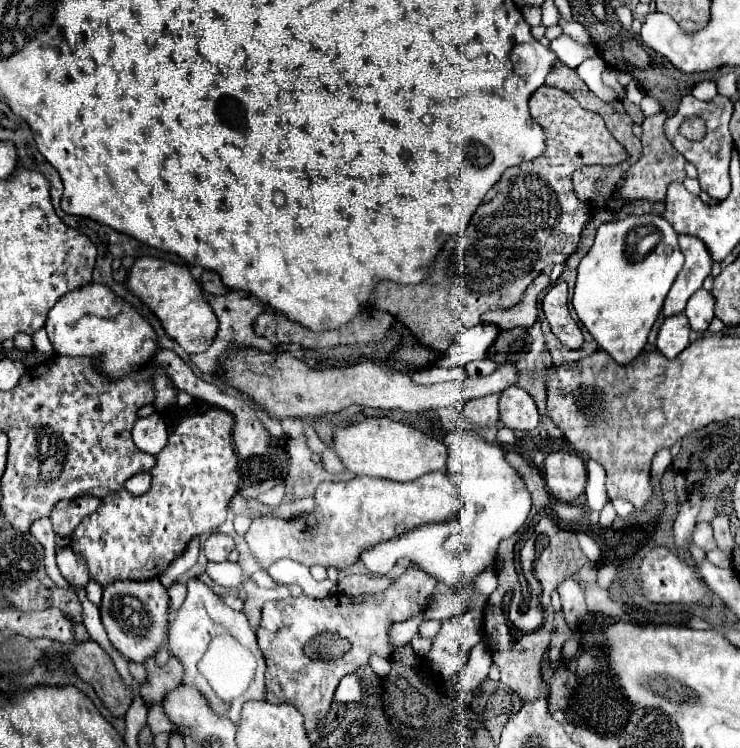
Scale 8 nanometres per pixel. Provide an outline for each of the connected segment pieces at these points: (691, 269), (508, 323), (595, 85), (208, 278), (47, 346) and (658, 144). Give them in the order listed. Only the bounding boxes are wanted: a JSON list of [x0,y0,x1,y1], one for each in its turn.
[[664,236,712,316],[482,274,550,330],[576,56,616,100],[198,270,230,294],[32,328,54,356],[622,112,686,202]]

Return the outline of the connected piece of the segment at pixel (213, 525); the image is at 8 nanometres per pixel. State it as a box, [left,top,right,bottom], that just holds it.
[72,408,240,586]

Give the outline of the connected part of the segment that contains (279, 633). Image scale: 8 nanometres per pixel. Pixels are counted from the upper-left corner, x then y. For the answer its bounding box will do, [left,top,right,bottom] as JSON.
[258,568,438,732]

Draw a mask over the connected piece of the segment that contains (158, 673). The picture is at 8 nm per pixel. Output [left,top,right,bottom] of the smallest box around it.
[140,656,184,706]

